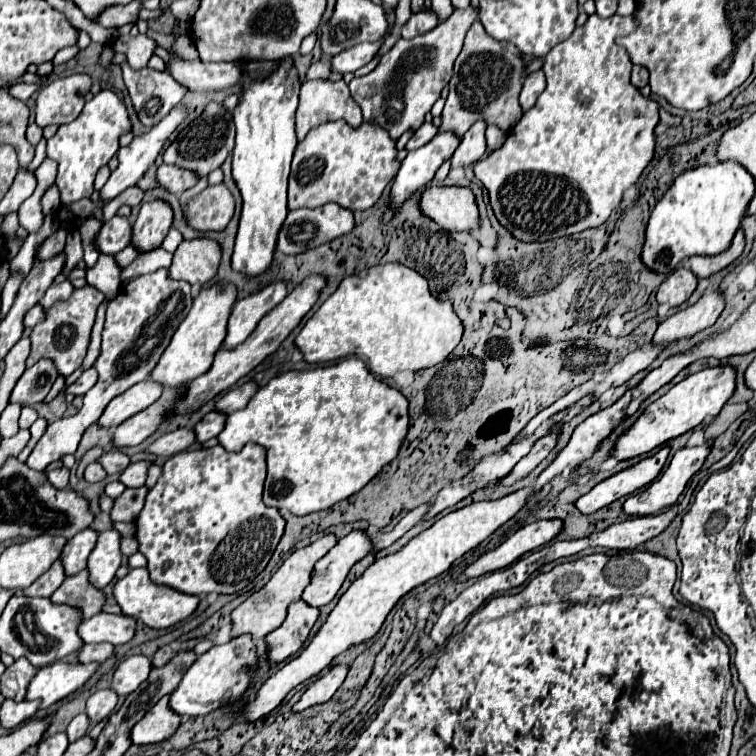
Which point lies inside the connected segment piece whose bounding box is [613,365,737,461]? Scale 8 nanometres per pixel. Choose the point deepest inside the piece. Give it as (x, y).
(698, 398)

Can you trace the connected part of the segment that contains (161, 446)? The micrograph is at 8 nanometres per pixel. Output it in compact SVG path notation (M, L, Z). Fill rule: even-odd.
M177 429L177 431L171 431L171 433L159 437L155 443L151 443L149 451L155 455L171 457L175 453L189 449L193 443L195 443L195 433L191 433L191 429Z

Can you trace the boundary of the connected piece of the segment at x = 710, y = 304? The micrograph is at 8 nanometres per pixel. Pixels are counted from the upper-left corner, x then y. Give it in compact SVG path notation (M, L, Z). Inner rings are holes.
M705 293L695 305L691 305L683 311L677 311L675 315L671 315L663 323L659 323L651 343L667 347L671 343L677 343L679 339L689 339L695 333L711 327L717 321L717 317L721 315L723 307L725 307L723 295Z

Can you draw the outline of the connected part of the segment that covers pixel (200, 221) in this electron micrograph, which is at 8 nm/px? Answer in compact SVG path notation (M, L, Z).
M223 183L211 185L187 203L185 213L191 227L199 231L221 231L235 213L235 201Z

